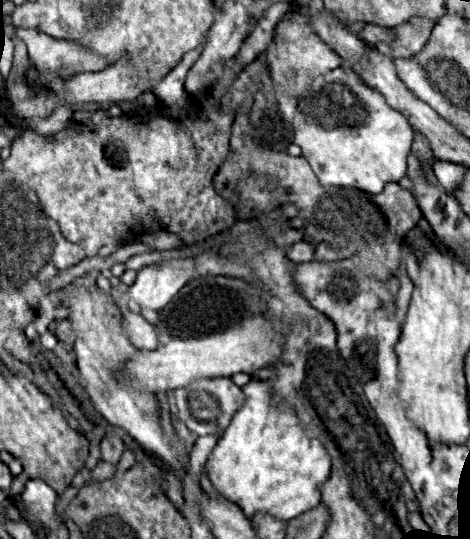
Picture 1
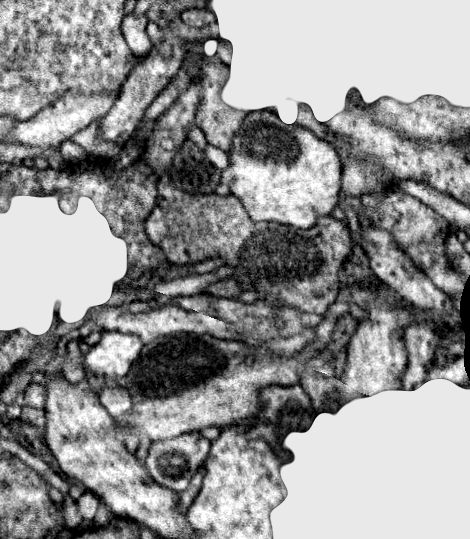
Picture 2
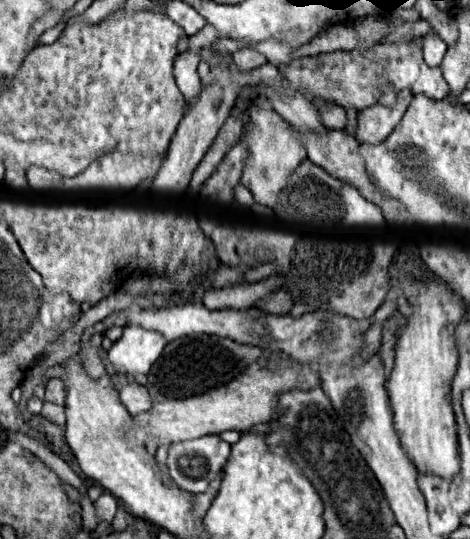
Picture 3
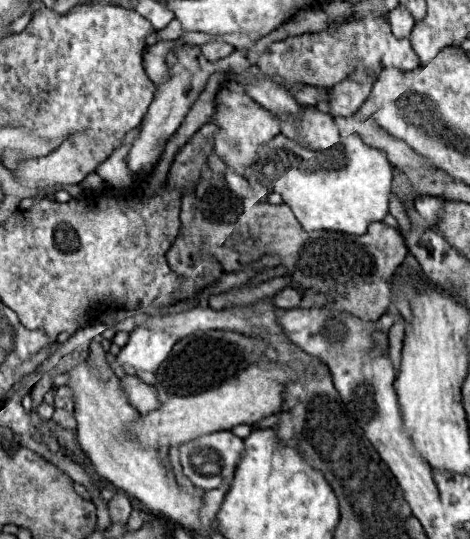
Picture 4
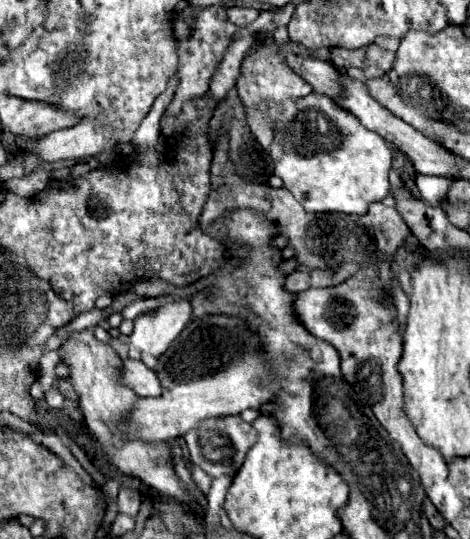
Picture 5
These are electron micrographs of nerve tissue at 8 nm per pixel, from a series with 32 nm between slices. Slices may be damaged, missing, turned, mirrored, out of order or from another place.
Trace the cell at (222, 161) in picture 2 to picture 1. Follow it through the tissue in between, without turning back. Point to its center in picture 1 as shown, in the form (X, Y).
(288, 105)

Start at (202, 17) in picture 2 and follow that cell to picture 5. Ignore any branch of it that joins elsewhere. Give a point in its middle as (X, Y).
(241, 16)

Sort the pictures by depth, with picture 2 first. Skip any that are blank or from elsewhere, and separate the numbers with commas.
2, 3, 4, 1, 5

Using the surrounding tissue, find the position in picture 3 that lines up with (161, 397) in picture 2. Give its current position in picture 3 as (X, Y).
(182, 398)

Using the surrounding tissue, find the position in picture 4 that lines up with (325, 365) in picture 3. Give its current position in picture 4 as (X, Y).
(334, 358)

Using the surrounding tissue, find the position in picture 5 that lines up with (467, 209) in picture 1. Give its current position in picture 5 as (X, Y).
(455, 220)

